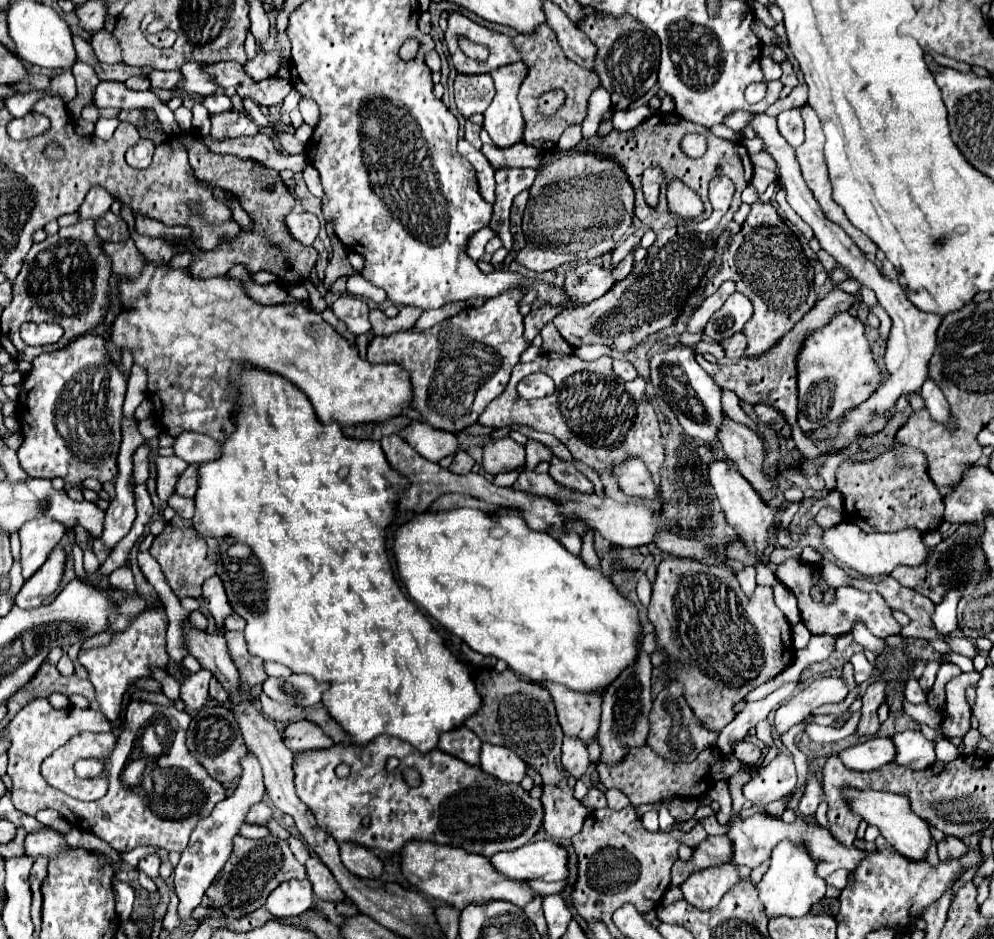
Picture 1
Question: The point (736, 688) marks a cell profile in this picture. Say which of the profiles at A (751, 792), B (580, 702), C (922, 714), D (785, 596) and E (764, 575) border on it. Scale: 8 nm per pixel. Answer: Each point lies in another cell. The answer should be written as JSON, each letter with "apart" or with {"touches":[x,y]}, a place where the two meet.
{"A":"apart","B":"apart","C":"apart","D":{"touches":[779,607]},"E":{"touches":[765,585]}}

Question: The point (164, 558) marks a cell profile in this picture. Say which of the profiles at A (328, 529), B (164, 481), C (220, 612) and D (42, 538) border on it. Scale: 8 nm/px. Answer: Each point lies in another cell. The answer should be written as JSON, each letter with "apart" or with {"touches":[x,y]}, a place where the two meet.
{"A":{"touches":[206,545]},"B":"apart","C":{"touches":[202,585]},"D":"apart"}

